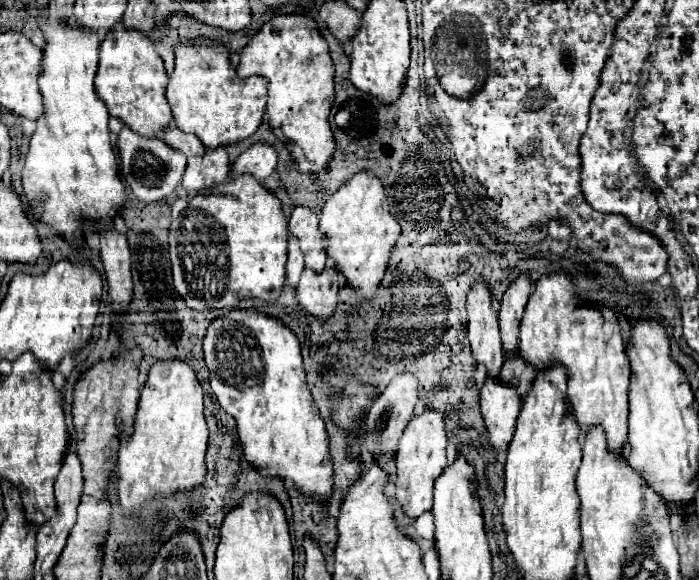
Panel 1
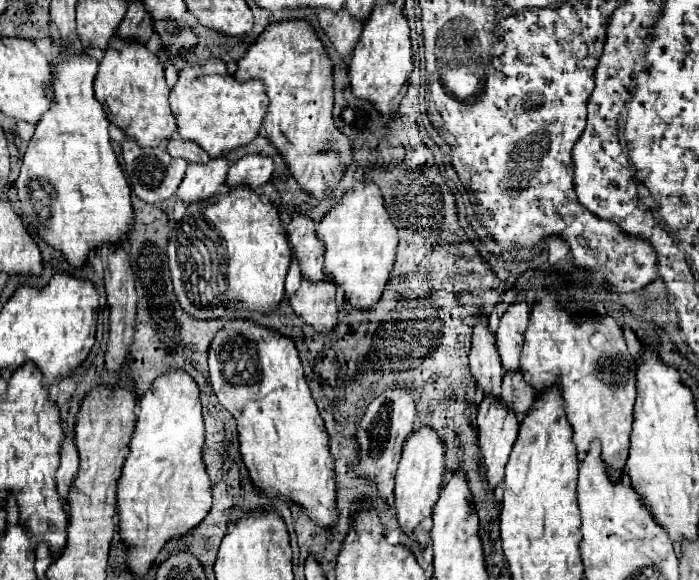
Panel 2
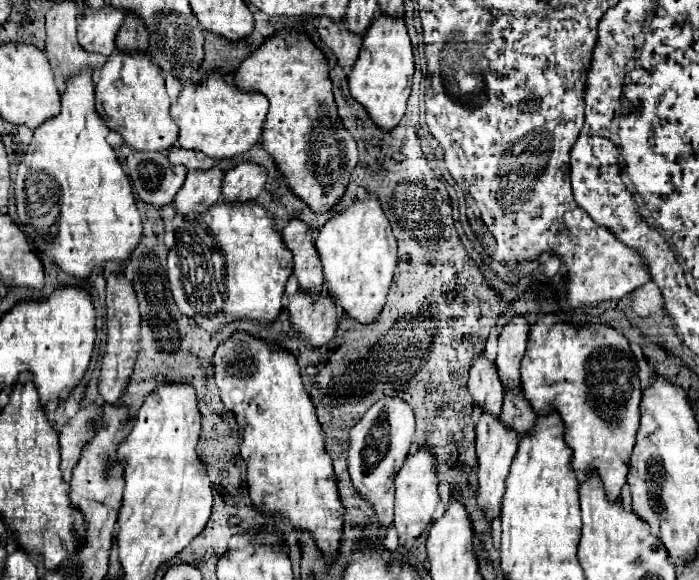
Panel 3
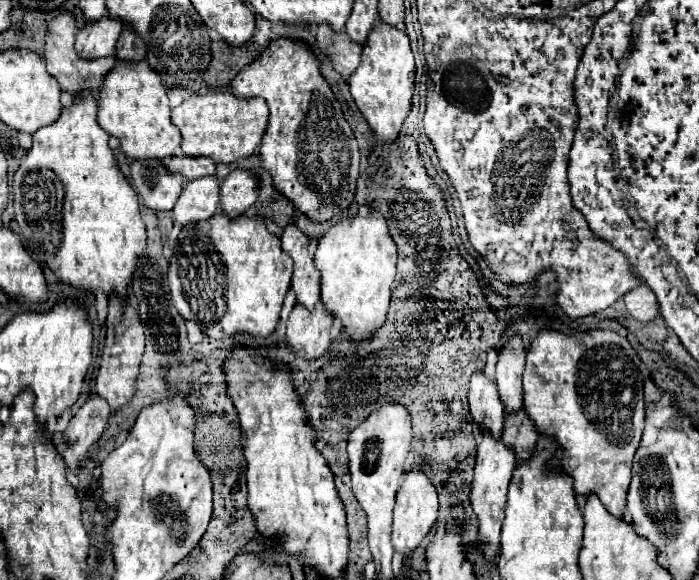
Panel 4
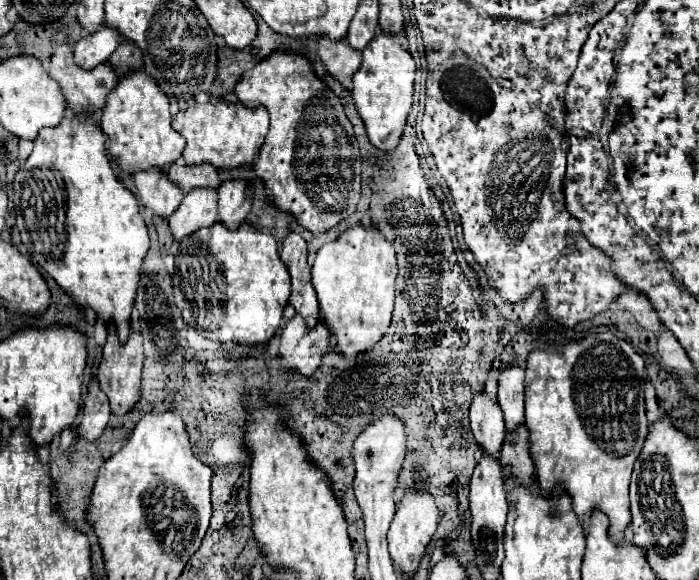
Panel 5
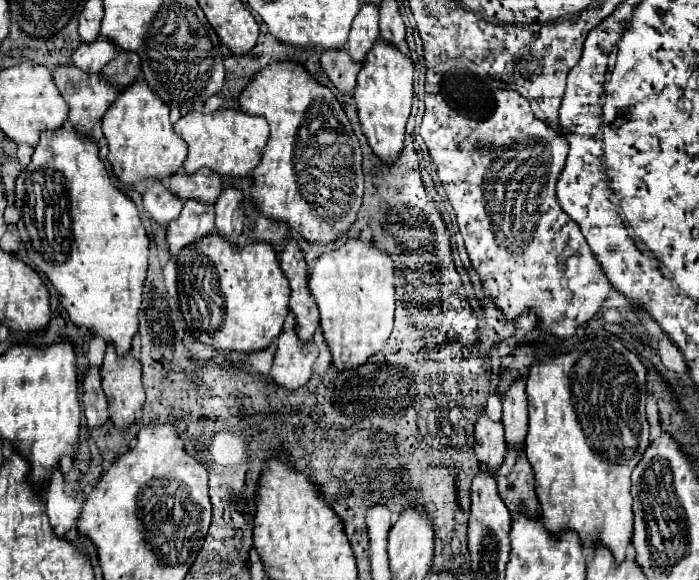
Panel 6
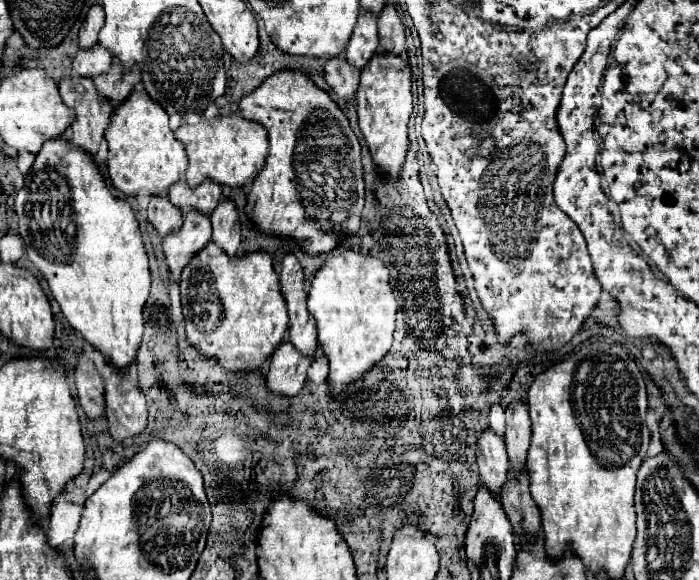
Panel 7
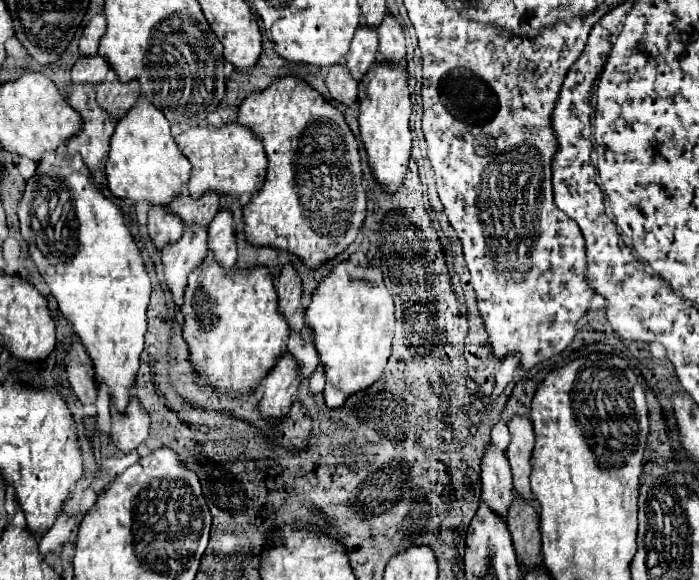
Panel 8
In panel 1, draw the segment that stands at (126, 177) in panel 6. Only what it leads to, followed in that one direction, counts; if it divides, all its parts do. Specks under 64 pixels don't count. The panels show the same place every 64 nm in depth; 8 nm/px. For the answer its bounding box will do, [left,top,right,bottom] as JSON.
[94,30,174,136]

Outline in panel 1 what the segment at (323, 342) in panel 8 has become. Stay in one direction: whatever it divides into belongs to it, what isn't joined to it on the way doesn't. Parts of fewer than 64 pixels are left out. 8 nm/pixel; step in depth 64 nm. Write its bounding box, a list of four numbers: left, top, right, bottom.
[320,170,400,298]

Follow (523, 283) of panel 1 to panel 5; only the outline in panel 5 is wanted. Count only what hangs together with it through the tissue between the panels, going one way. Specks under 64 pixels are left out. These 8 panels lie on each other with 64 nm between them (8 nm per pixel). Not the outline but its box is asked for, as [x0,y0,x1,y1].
[498,364,524,428]

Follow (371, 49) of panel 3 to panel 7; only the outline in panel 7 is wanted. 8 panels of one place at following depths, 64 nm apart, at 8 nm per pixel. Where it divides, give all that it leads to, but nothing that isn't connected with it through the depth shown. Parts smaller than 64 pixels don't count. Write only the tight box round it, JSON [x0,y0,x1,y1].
[356,52,412,178]

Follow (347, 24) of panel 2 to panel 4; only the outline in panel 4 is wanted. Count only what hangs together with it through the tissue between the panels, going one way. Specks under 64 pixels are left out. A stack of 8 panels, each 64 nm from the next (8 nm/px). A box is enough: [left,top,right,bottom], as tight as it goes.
[316,24,362,80]

